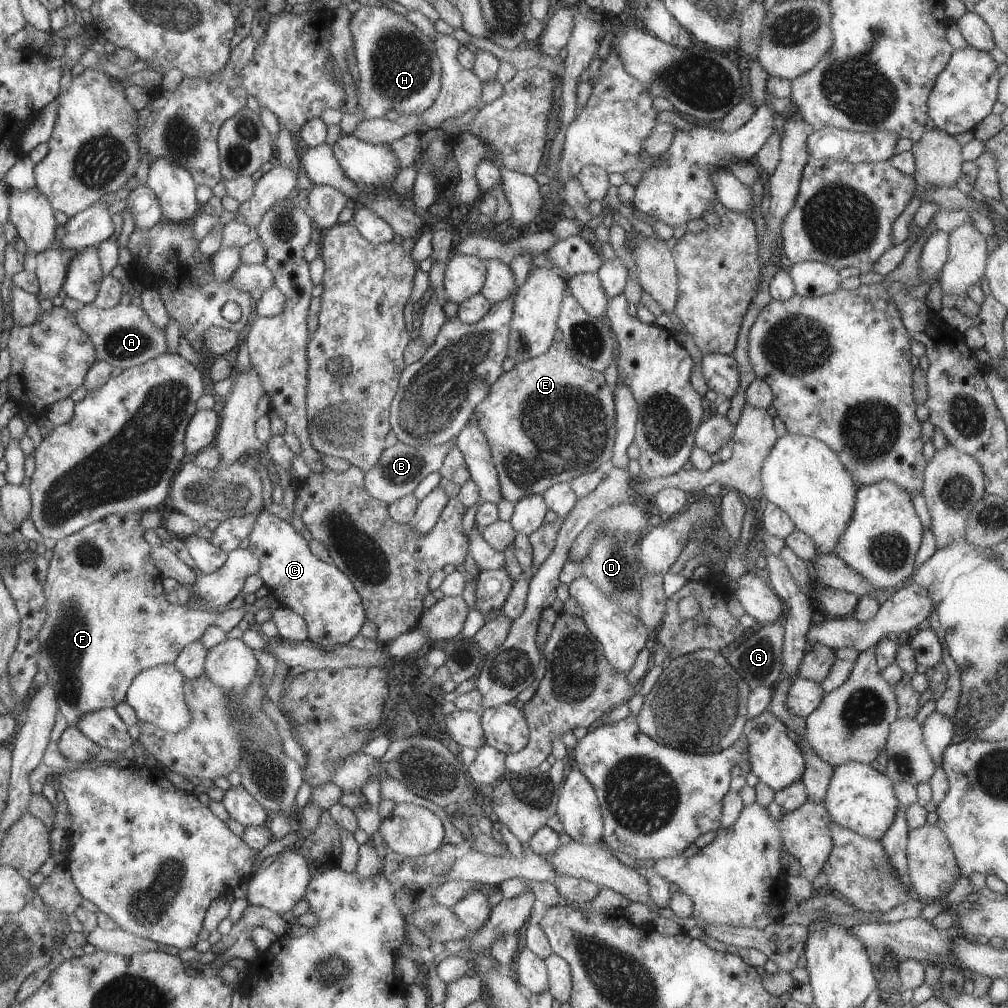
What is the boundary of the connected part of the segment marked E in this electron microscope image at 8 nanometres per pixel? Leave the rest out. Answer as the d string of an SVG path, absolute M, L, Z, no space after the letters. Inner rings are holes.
M553 341L545 354L536 356L525 362L516 363L509 371L502 372L499 378L491 384L489 394L485 396L473 410L472 414L477 421L477 426L481 429L481 434L487 440L493 466L495 467L500 494L503 499L516 503L520 498L531 495L541 495L549 486L555 483L570 482L573 478L588 472L593 472L597 468L604 468L608 465L612 457L612 448L615 444L615 402L612 402L611 390L603 374L589 370L575 360L573 352L563 344L563 341Z

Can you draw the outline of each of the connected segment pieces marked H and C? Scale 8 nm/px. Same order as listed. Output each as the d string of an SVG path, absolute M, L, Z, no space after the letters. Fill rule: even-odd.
M361 5L348 22L349 32L354 47L354 56L358 69L359 79L352 82L357 96L357 110L353 116L357 120L371 120L386 118L385 113L395 110L397 114L420 115L427 110L441 90L441 64L434 51L433 41L417 27L405 19L404 12L398 14L386 6Z
M263 509L257 514L255 526L246 538L248 539L246 549L255 555L259 562L257 575L268 587L269 593L277 598L279 604L301 616L307 625L309 640L319 647L332 647L347 644L349 640L359 634L361 624L366 620L366 614L353 583L335 565L317 560L311 554L307 541L301 537L301 534L295 532L289 523Z

